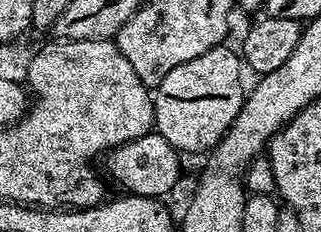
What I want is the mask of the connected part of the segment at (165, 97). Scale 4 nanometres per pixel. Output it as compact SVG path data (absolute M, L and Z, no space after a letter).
M219 45L200 53L200 57L192 57L192 61L184 61L184 65L176 65L164 81L160 81L153 88L152 98L154 101L154 126L153 130L168 141L180 153L186 151L209 152L225 136L226 131L232 125L232 121L240 113L242 100L244 98L244 87L242 91L242 71L244 64L239 52L234 51L227 45Z

